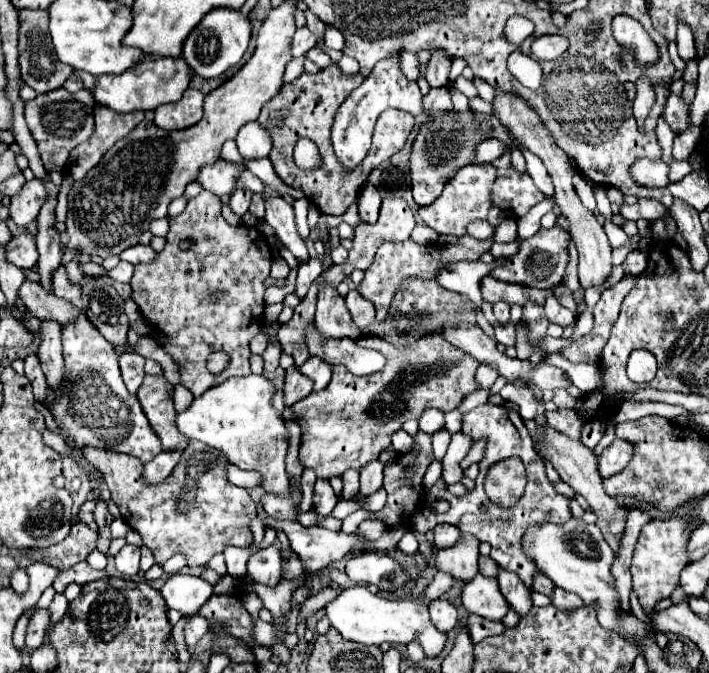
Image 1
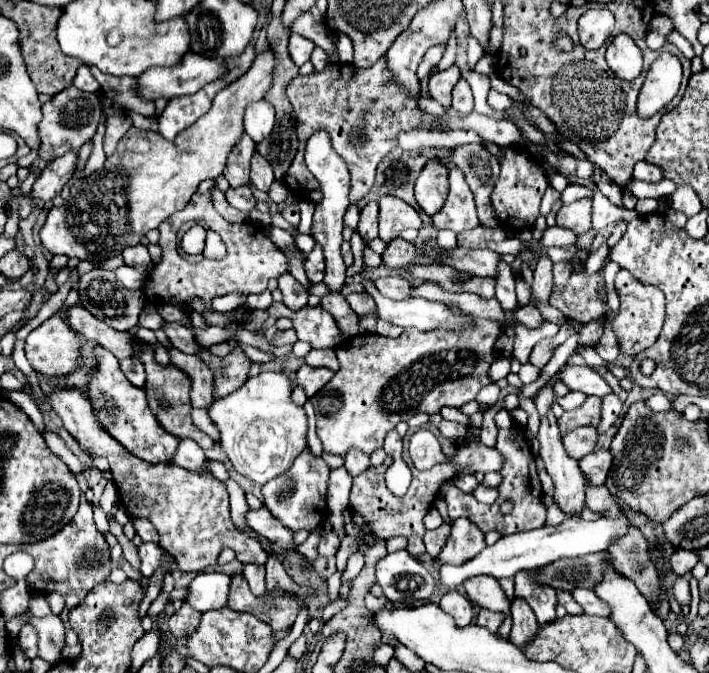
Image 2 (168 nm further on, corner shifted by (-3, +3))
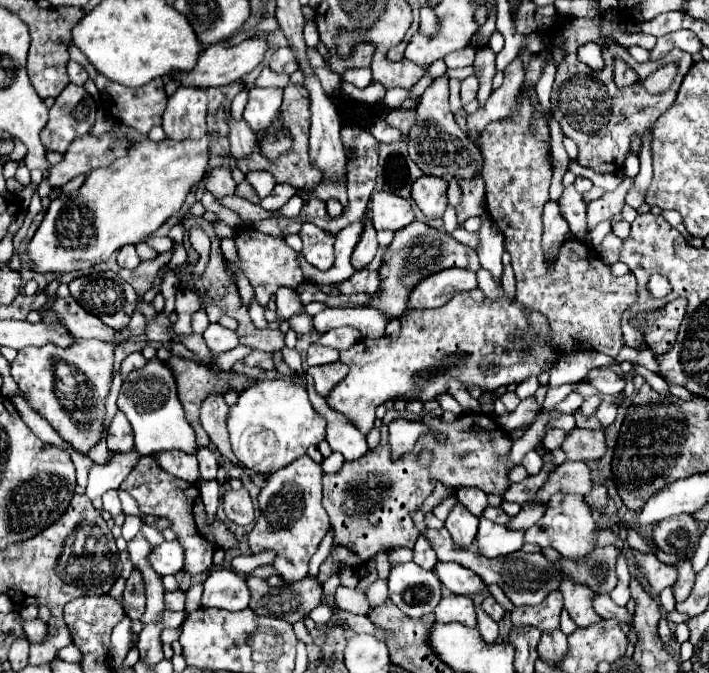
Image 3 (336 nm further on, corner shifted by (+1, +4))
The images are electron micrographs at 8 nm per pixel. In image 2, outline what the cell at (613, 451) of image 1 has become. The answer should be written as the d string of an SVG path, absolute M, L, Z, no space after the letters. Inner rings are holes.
M600 450L600 452L592 452L586 454L580 462L578 462L584 478L592 484L592 486L600 486L604 484L608 470L612 466L612 454L608 450Z

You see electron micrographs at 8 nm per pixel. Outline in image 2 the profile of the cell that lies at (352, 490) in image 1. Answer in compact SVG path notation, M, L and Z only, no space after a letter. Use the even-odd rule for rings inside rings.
M348 450L346 452L346 470L350 472L350 476L356 476L356 474L362 474L368 466L370 466L370 458L366 454L362 454L360 450Z

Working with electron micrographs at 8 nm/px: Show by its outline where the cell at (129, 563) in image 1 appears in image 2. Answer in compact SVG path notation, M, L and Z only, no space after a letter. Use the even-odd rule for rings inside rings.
M154 542L140 544L140 558L142 558L142 576L150 578L158 568L164 572L170 572L170 558L168 552L162 550L162 546Z

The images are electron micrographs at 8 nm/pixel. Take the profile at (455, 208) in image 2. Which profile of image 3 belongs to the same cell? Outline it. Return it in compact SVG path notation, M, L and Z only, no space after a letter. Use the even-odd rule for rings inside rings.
M452 179L448 183L448 205L452 205L456 209L460 203L462 203L462 187L456 179Z

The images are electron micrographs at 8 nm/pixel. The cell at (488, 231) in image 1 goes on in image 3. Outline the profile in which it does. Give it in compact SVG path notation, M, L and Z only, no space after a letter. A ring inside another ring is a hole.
M448 75L436 77L420 97L420 103L416 107L416 121L408 135L408 153L426 175L436 175L436 177L450 175L470 181L478 175L478 171L482 171L484 165L482 153L468 139L466 131L462 131L456 125L454 115L448 107Z

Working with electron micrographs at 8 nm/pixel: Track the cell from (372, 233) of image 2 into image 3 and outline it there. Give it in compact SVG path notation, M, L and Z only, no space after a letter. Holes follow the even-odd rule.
M364 215L364 231L360 235L360 241L352 253L352 265L354 269L364 269L376 255L378 243L376 243L376 229L372 227L370 215Z

